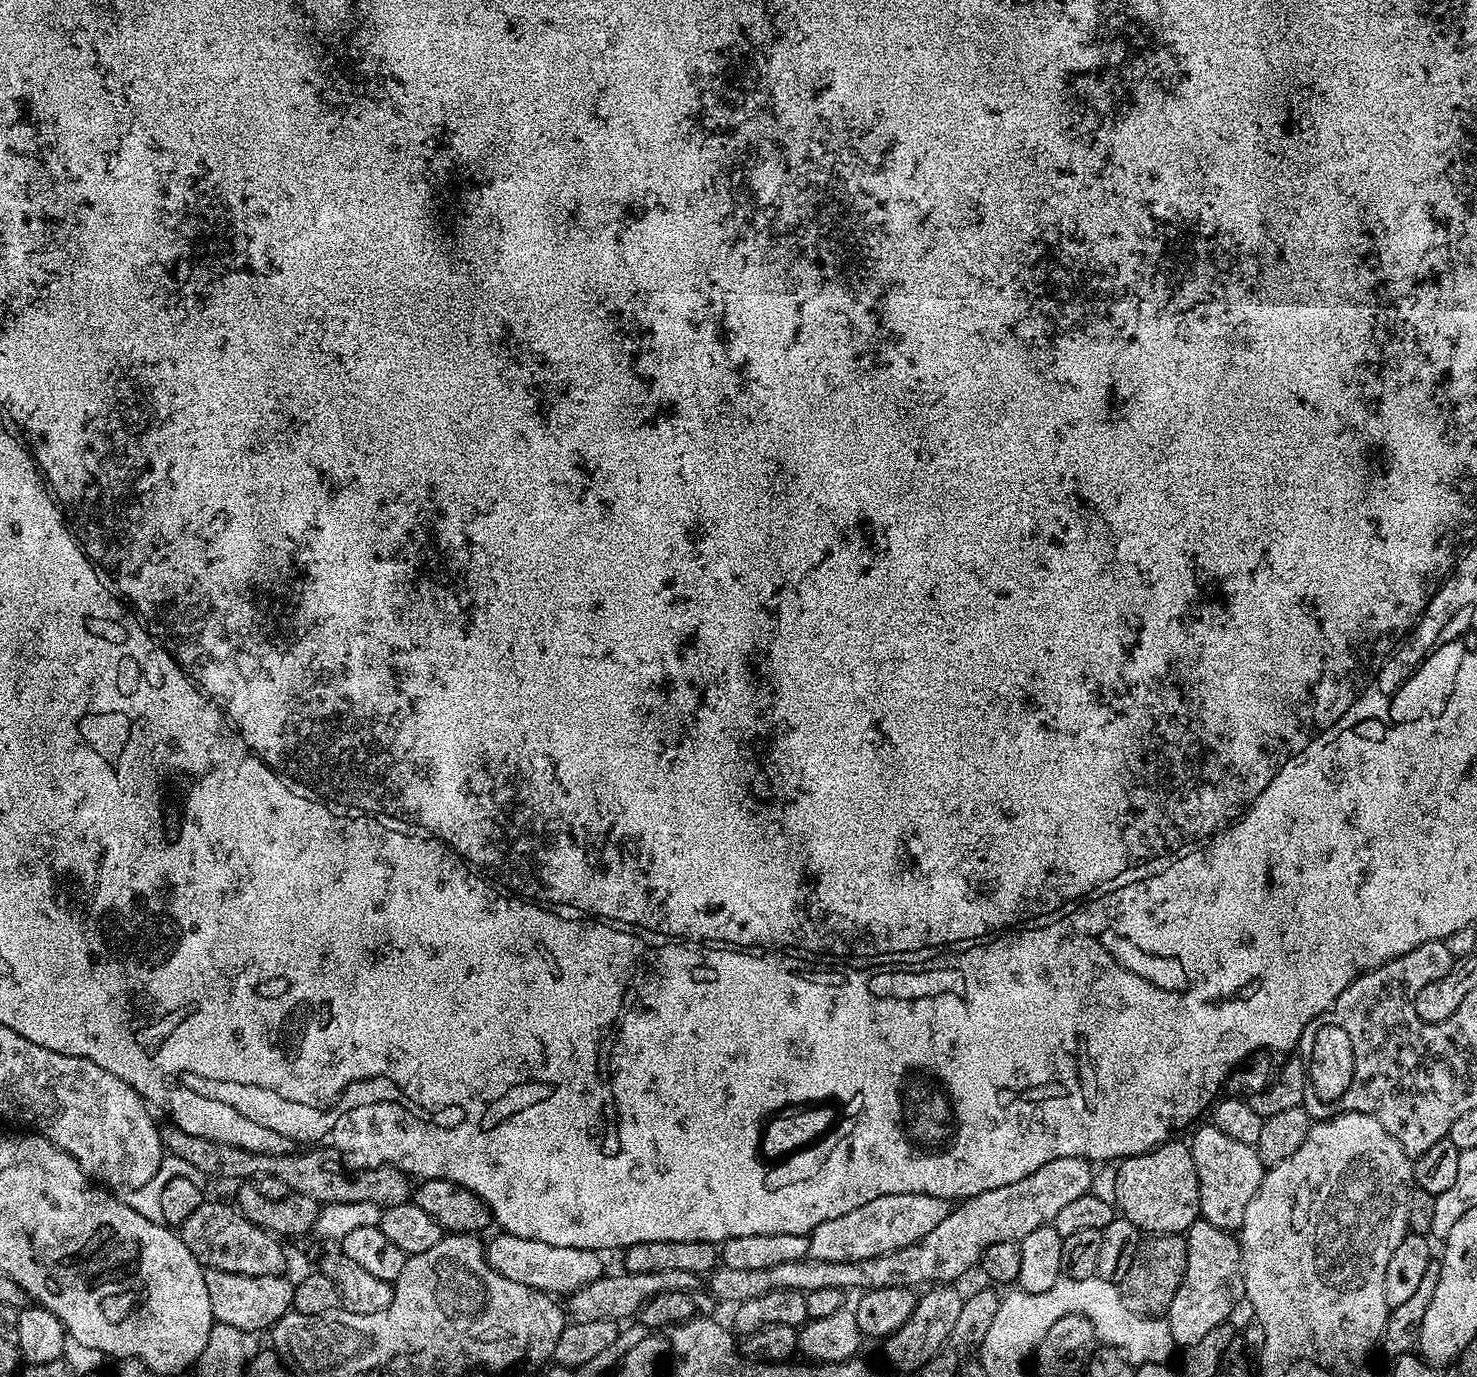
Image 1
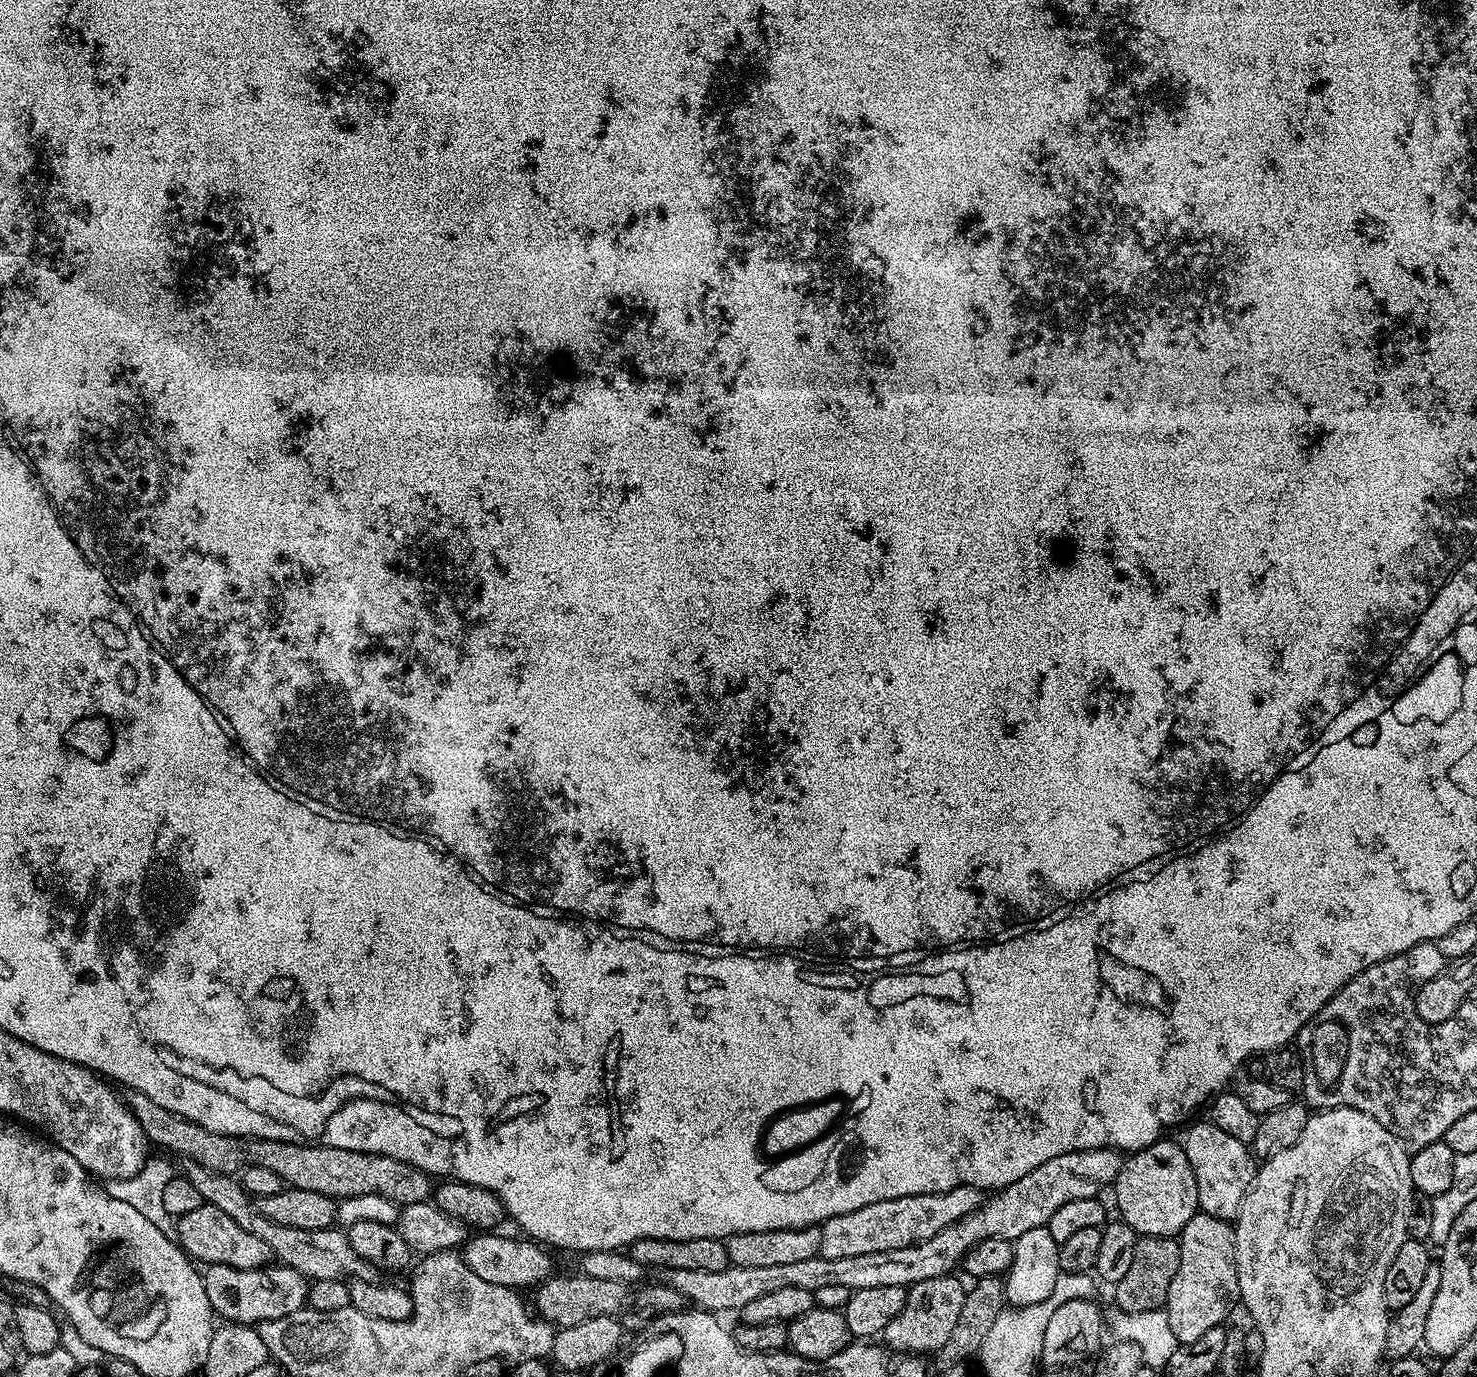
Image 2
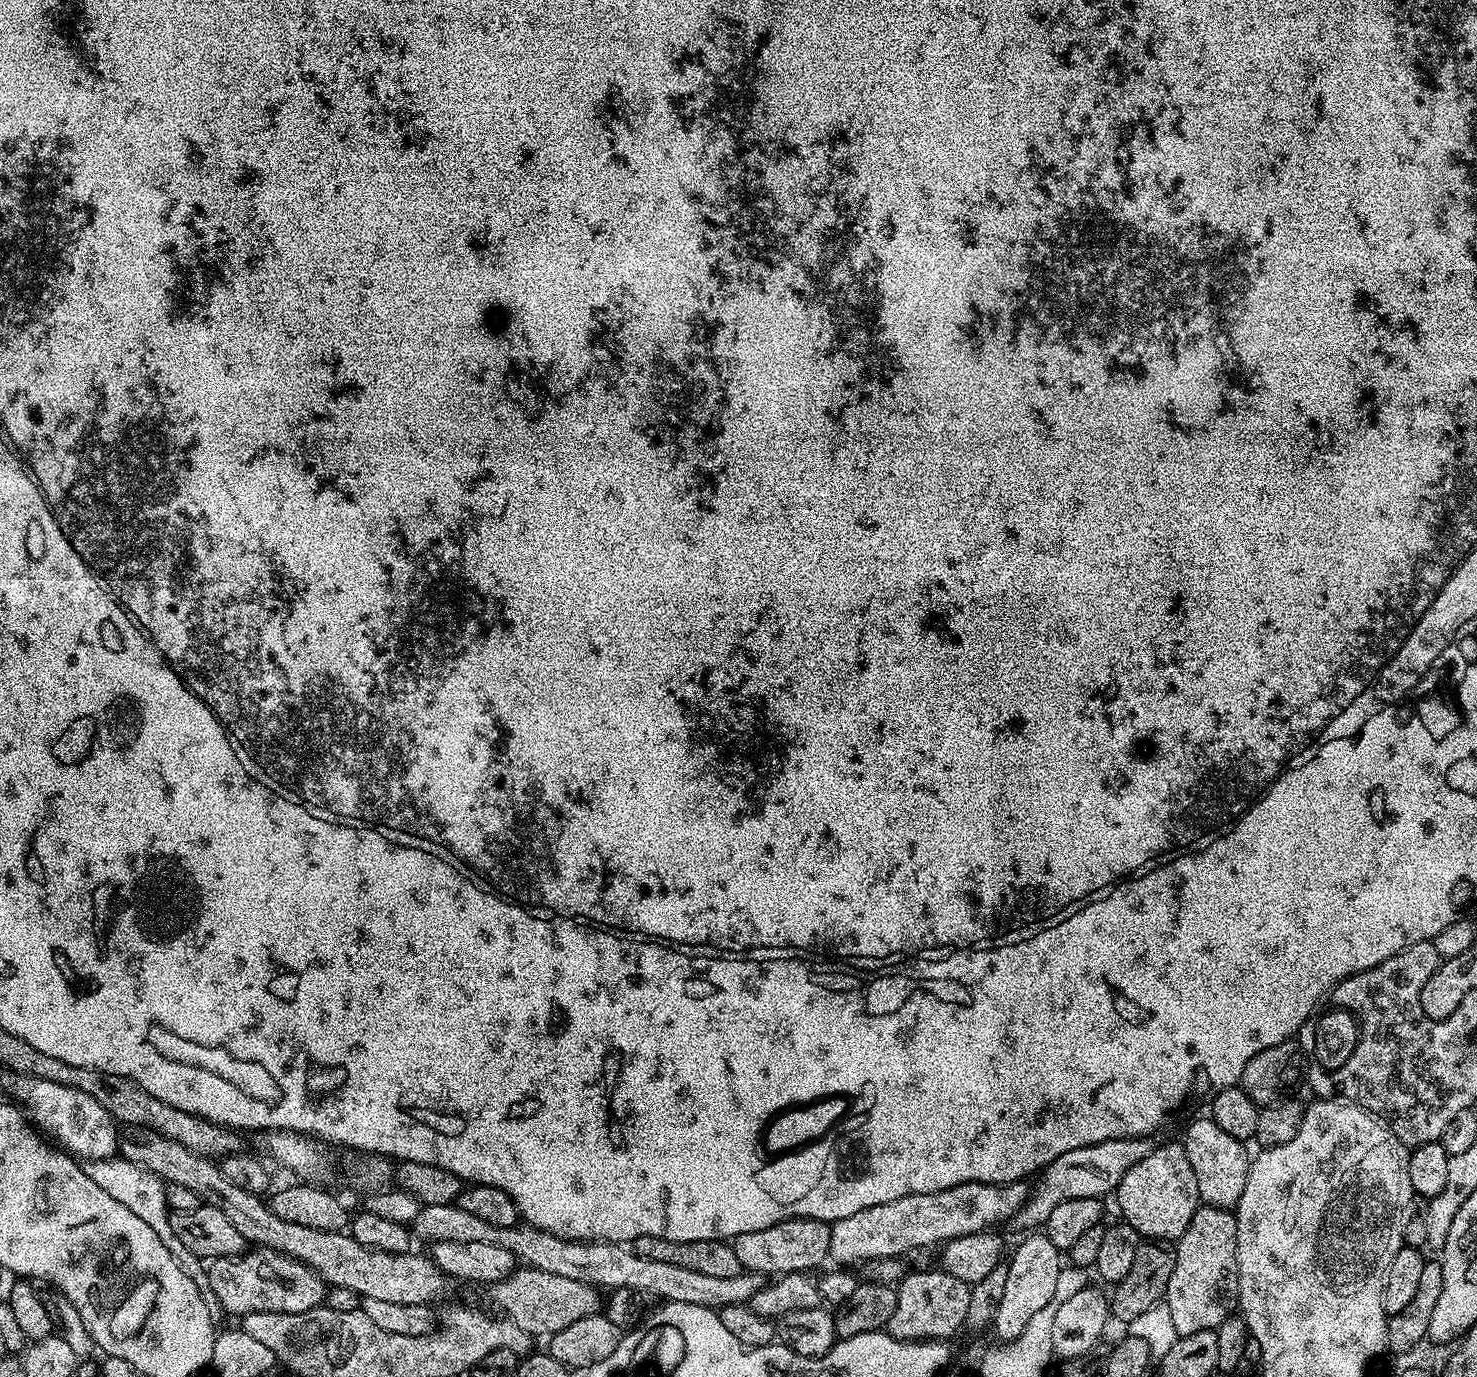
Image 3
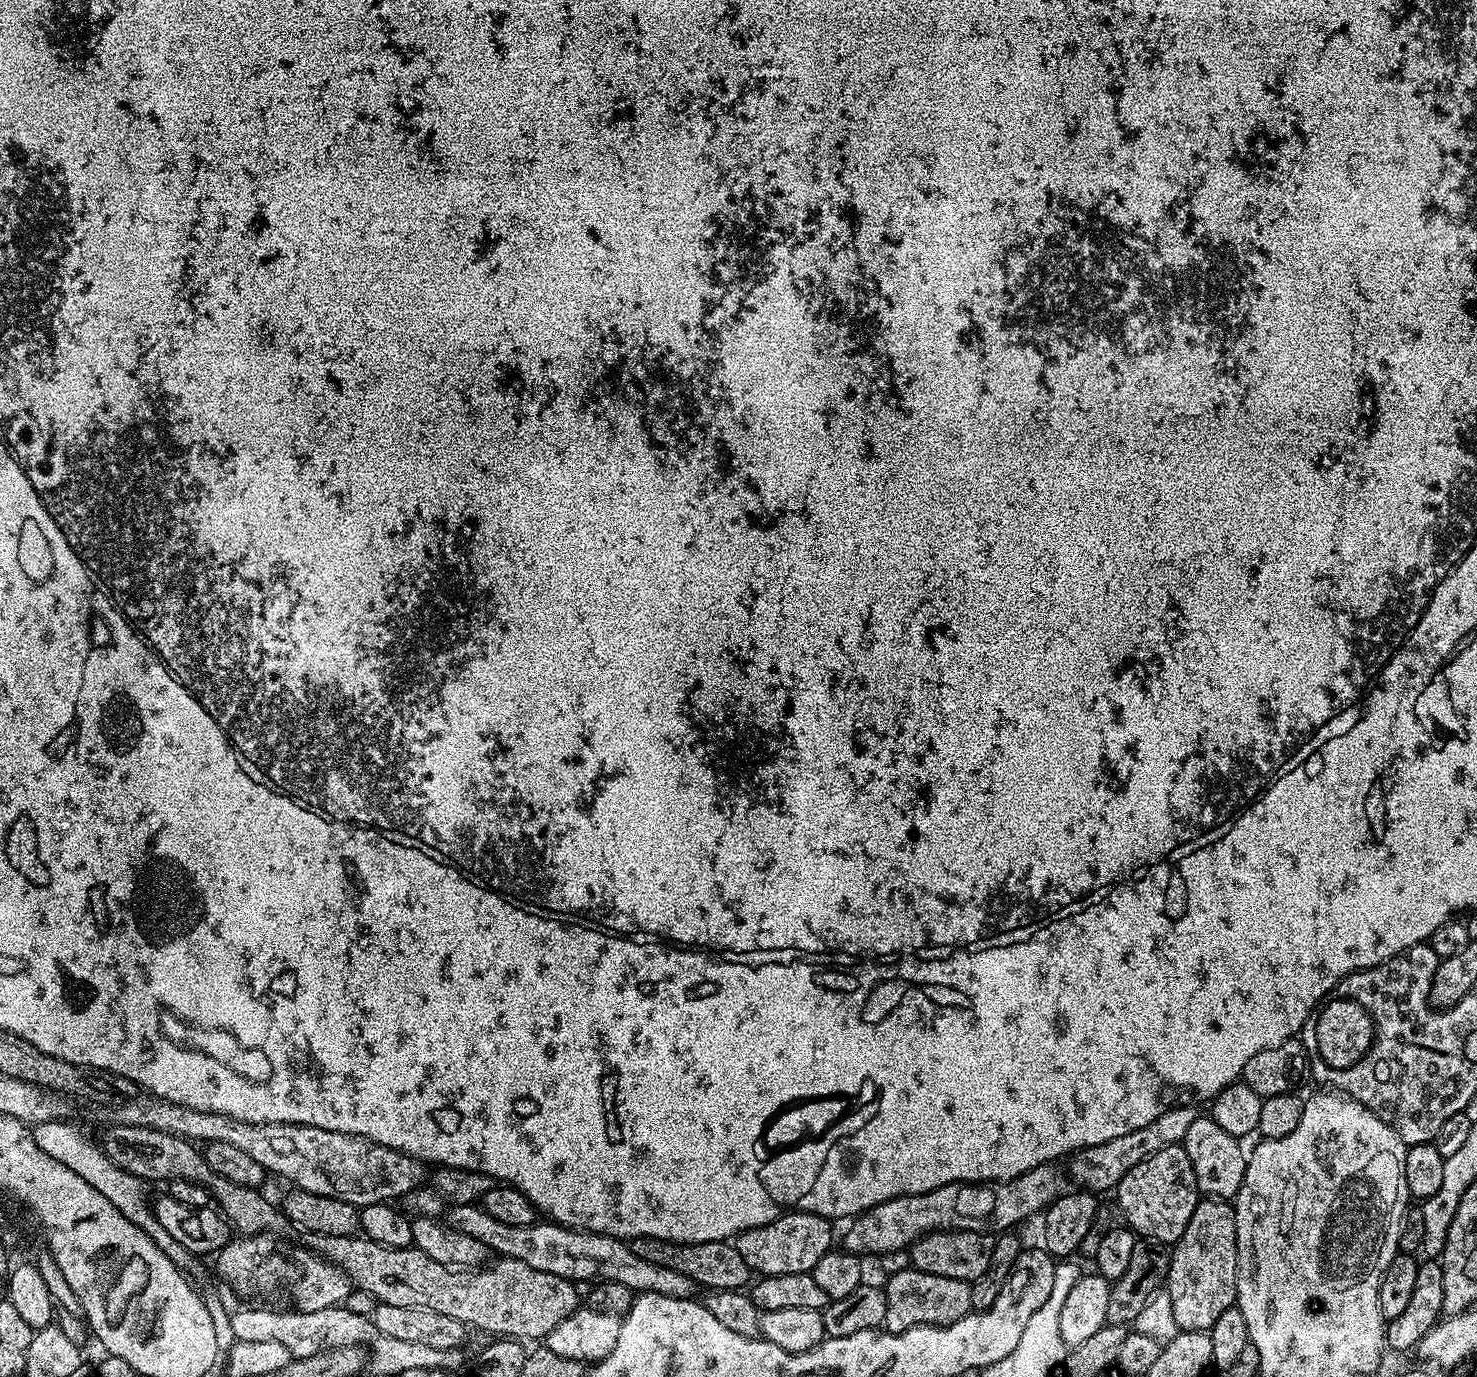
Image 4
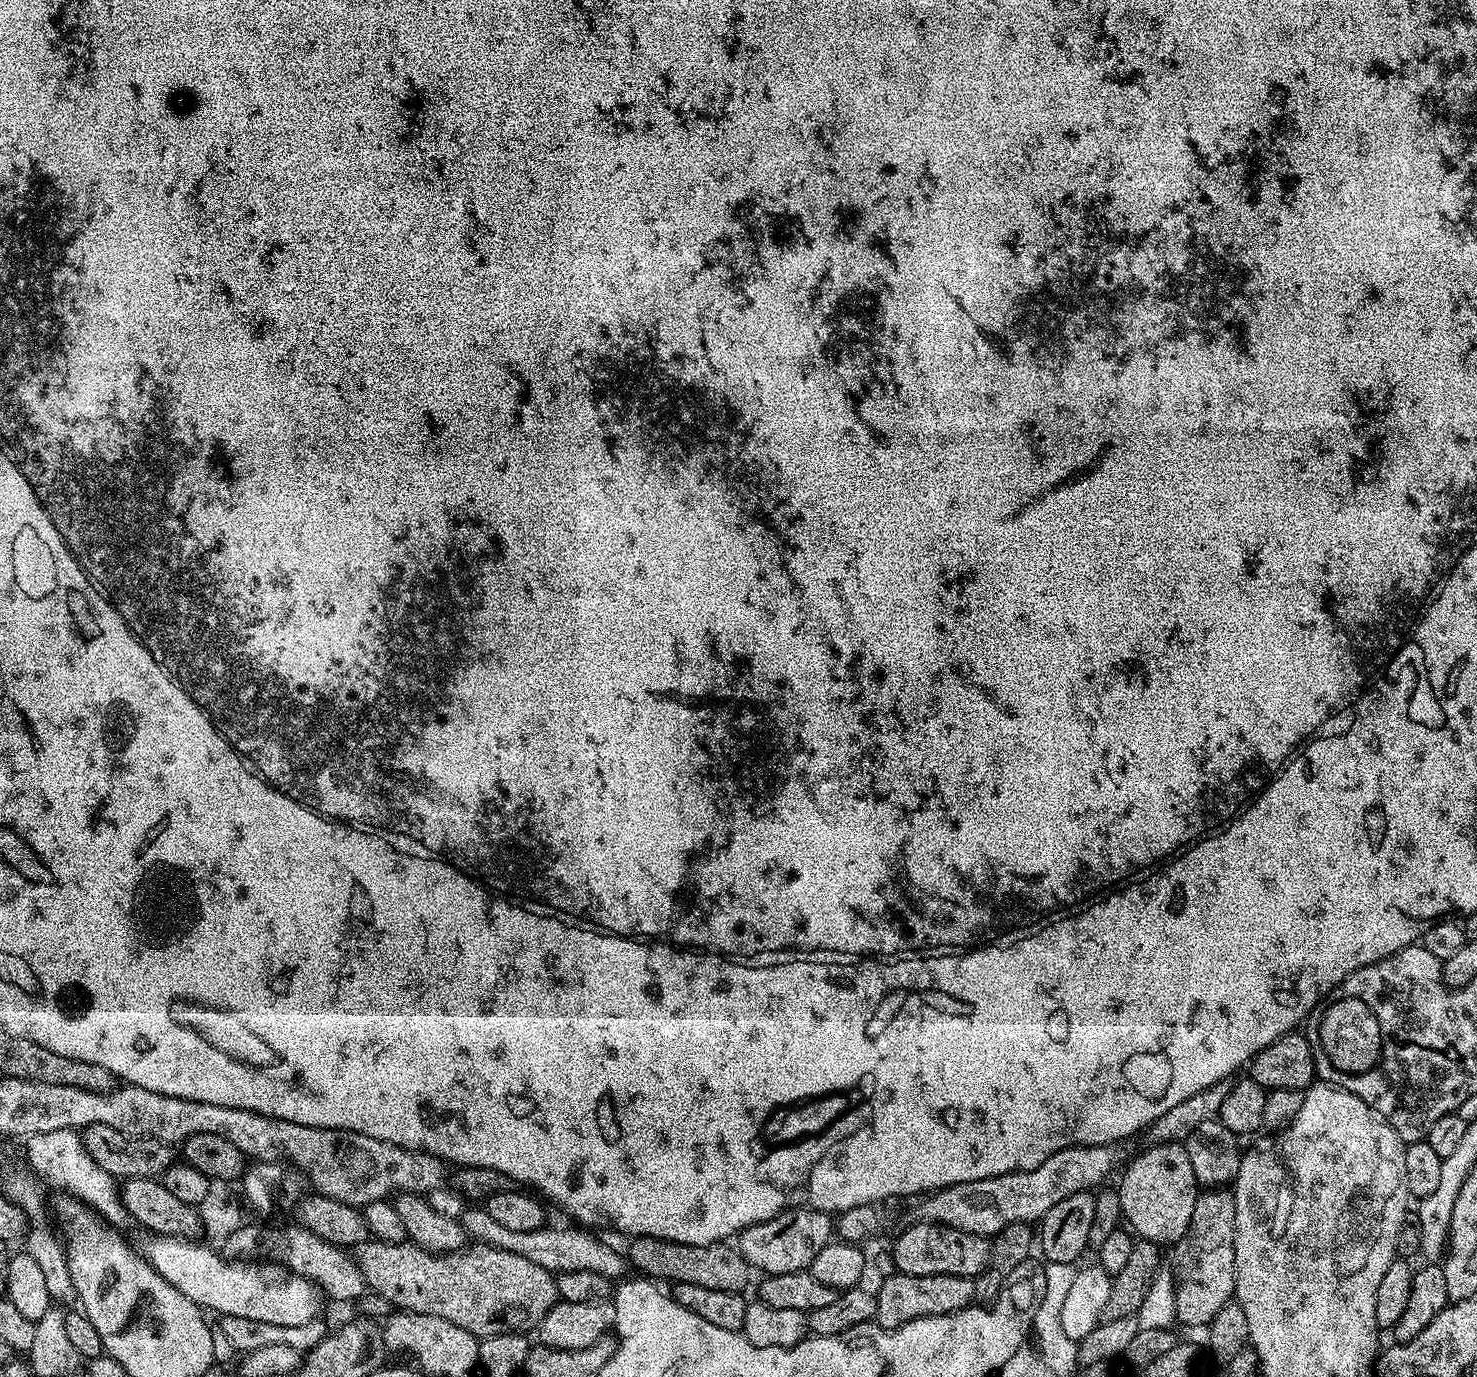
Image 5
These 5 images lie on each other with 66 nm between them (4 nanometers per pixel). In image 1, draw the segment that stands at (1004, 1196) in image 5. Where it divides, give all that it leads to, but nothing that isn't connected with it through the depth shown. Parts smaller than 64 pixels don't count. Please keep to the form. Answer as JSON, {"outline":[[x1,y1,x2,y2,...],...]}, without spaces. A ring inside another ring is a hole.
{"outline":[[890,1194,874,1196,870,1202,857,1204,850,1214,842,1214,842,1218,834,1218,830,1222,822,1222,808,1236,808,1256,818,1262,858,1262,866,1258,878,1258,884,1254,897,1252,911,1244,917,1244,922,1237,930,1234,942,1218,950,1211,949,1201,922,1194]]}

